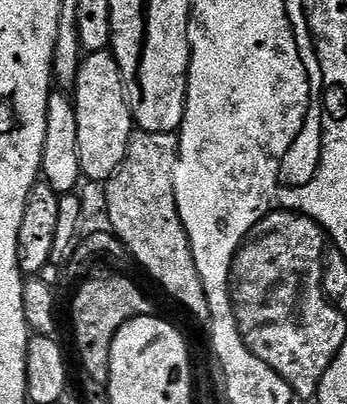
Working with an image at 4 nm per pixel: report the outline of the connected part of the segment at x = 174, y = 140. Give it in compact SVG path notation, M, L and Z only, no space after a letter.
M138 129L130 136L126 157L114 176L105 182L108 195L108 215L112 219L112 232L126 247L127 254L135 257L146 268L146 273L171 297L179 301L196 320L209 322L210 308L200 271L196 271L196 259L188 239L188 231L180 219L174 194L174 168L178 162L178 133L153 133Z

